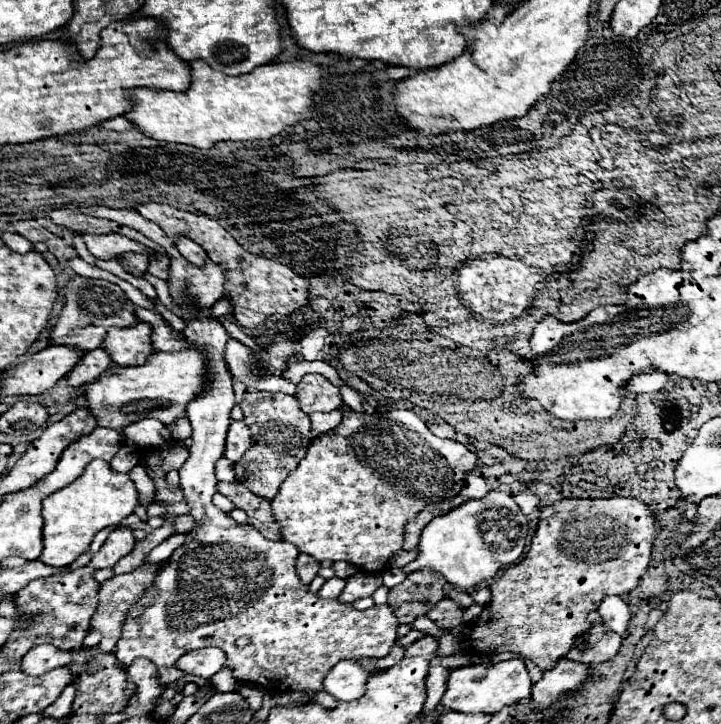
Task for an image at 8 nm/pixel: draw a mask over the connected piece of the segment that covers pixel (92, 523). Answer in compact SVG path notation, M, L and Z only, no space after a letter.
M93 460L77 480L43 500L43 552L39 560L57 568L71 564L89 548L99 530L123 522L137 504L139 492L129 474L115 472L105 460Z

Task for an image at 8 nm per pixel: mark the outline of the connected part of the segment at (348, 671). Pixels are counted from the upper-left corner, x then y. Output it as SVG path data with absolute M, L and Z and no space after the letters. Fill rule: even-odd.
M341 660L325 676L323 688L337 700L357 700L363 696L365 682L371 672L371 668L361 668L353 660Z

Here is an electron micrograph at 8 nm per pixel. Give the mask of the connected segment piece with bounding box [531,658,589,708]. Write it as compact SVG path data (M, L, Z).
M561 658L551 670L545 670L539 682L533 684L531 698L535 700L537 708L547 708L561 694L573 692L587 678L587 674L589 674L589 666Z

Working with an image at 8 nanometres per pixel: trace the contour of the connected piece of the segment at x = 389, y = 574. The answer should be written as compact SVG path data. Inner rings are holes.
M389 568L385 574L383 574L383 584L387 586L387 588L393 588L395 584L401 584L403 580L405 580L405 572L401 570L401 568Z

